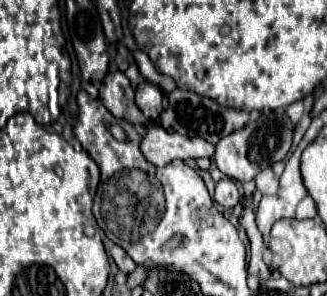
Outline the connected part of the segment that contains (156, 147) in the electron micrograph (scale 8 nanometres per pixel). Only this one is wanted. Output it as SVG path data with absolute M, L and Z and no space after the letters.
M149 125L141 141L143 155L157 167L167 165L173 159L199 159L213 157L215 145L205 139L189 139L185 135L167 133L163 127Z

